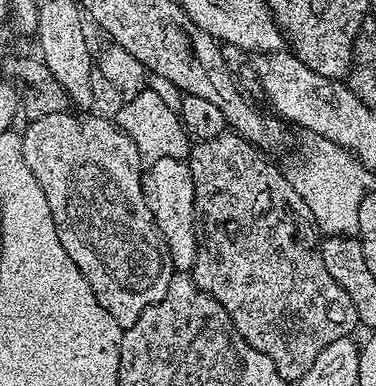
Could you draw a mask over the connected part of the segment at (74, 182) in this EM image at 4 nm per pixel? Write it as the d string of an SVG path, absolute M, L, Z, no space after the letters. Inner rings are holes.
M69 110L51 113L48 117L32 119L25 124L26 131L21 132L24 141L24 161L28 161L28 169L32 169L36 181L40 181L40 189L44 189L44 197L48 197L48 203L54 203L54 199L58 199L58 203L66 203L66 207L70 207L70 215L74 215L74 227L82 227L82 231L98 231L98 239L110 239L110 243L102 243L102 247L106 247L106 263L110 263L110 271L118 271L118 283L122 283L122 287L126 287L126 283L146 283L146 287L150 287L150 275L154 275L154 295L150 295L150 299L160 301L160 297L164 297L164 293L168 293L168 281L172 281L176 272L172 265L172 257L162 242L162 235L158 231L158 226L154 224L154 218L148 209L148 201L144 197L142 188L144 164L140 153L136 149L136 145L132 145L129 137L119 129L118 124L109 118L106 118L107 120L81 119L83 117L81 114L70 114Z

